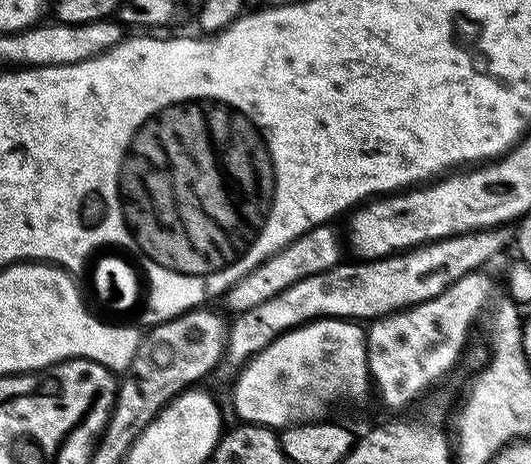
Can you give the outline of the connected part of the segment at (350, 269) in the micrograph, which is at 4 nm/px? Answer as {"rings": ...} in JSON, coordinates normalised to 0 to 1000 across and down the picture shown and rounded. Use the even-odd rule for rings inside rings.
{"rings":[[[942,485],[930,494],[840,511],[736,554],[672,563],[669,571],[646,567],[616,586],[580,595],[441,685],[444,692],[433,698],[427,737],[427,778],[452,789],[495,748],[507,746],[516,728],[608,677],[623,688],[708,688],[766,659],[815,647],[872,593],[904,582],[964,515],[960,491]],[[557,631],[559,651],[552,653],[548,640]]]}

